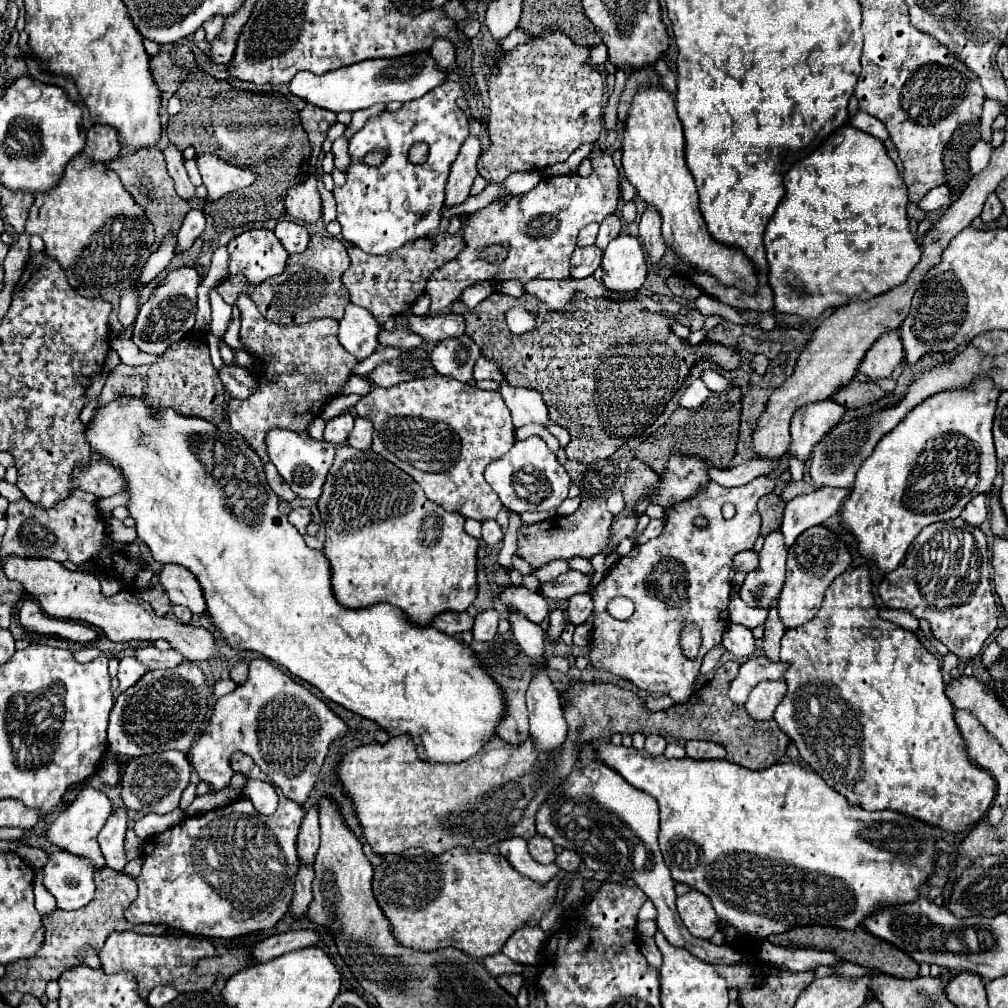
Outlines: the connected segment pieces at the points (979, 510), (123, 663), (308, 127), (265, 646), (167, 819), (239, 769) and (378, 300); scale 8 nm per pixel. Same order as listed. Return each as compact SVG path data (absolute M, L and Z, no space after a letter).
M978 494L960 514L968 524L980 526L988 518L988 508L986 508L986 494Z
M134 656L122 658L120 660L120 668L118 668L118 680L120 680L120 690L128 690L130 686L134 686L144 674L146 674L146 666L142 666L142 662L138 662Z
M306 104L304 110L300 112L300 118L302 118L302 126L304 126L304 130L308 134L308 140L310 140L310 148L312 148L310 166L316 168L320 146L326 140L326 132L330 130L330 126L336 124L336 114Z
M124 396L120 400L114 400L110 406L96 408L94 420L86 430L86 440L92 446L92 452L100 452L108 462L112 462L114 466L118 466L122 470L122 474L126 478L126 490L130 494L128 510L130 510L130 516L136 520L138 538L146 542L146 546L152 550L152 558L156 562L180 564L196 576L196 580L202 586L204 598L206 598L206 616L210 618L212 626L222 634L222 638L226 640L226 644L230 648L260 652L262 656L288 668L290 674L316 686L328 700L344 706L346 710L350 710L362 718L376 722L390 736L408 734L414 740L418 758L424 762L464 762L464 760L476 756L484 748L484 744L492 736L496 736L496 728L502 722L504 712L506 712L506 698L504 698L502 686L482 668L482 660L478 658L478 654L470 646L460 642L456 636L448 636L448 634L436 630L434 626L428 626L428 628L410 626L410 622L406 620L406 614L402 614L402 610L398 610L396 606L376 604L376 606L360 608L360 610L348 610L348 608L340 606L332 594L328 560L324 558L324 554L320 550L308 548L302 534L288 522L288 516L278 510L278 496L270 490L270 486L266 482L264 464L258 458L258 454L250 446L246 446L246 442L242 438L222 434L218 430L218 426L214 426L202 418L180 416L172 408L162 410L156 416L140 398Z
M176 808L174 812L170 812L170 814L166 814L166 816L146 814L146 816L142 816L142 818L136 820L134 832L136 832L142 840L146 840L146 838L150 838L150 836L154 836L154 834L160 834L162 830L168 830L170 826L178 824L182 818L184 818L184 812L182 812L180 808Z
M242 752L232 754L232 756L230 756L230 764L232 764L232 770L234 770L236 774L246 774L246 776L250 776L250 778L260 778L260 780L268 782L268 776L254 764L254 760L252 760L248 754L242 754Z
M462 214L460 220L462 228L456 234L440 232L418 238L418 242L408 242L406 246L400 246L386 256L370 256L358 250L358 246L348 246L350 268L346 270L346 274L342 274L342 282L350 294L350 302L366 308L378 320L378 324L384 324L386 318L408 312L416 298L426 290L430 274L446 262L454 260L464 250L464 228L468 222L468 214Z

